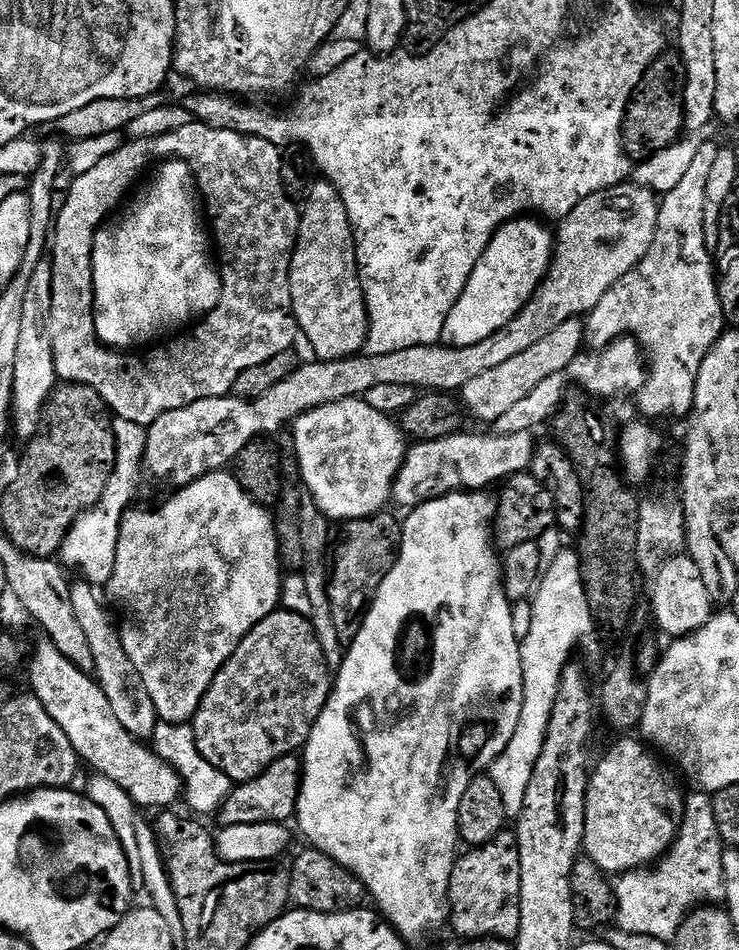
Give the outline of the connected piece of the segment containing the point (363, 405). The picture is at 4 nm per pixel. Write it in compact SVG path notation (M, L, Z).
M364 398L338 401L334 404L323 405L320 408L311 409L303 416L298 417L291 425L290 433L291 432L292 440L296 443L296 445L294 445L294 451L300 463L299 479L306 489L307 495L312 497L312 501L319 506L322 510L322 514L328 517L329 521L336 522L336 520L344 520L343 522L359 522L371 516L381 515L381 513L387 509L384 507L390 504L392 500L392 487L396 481L396 476L400 472L400 468L404 464L404 458L407 456L410 449L409 441L406 439L399 423L397 423L391 415L380 413L378 410L372 409Z

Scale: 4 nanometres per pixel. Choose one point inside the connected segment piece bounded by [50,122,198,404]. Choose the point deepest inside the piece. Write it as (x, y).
(79, 357)

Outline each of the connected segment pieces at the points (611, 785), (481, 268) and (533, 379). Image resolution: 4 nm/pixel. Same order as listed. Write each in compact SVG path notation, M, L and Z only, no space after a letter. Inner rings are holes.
M620 738L597 764L595 761L588 781L582 848L587 859L593 860L606 874L635 872L655 865L672 847L677 837L678 814L683 813L685 806L685 793L676 789L675 782L668 777L669 769L639 739L628 739L632 738Z
M517 218L504 224L494 234L478 266L474 266L458 302L446 318L442 337L445 345L449 348L466 348L486 342L531 305L532 296L540 289L540 283L552 265L554 236L543 226L536 218Z
M577 318L564 322L557 330L548 334L546 338L536 342L534 346L503 362L500 366L484 372L481 376L467 382L462 389L462 408L476 419L493 424L523 398L530 395L541 382L562 373L576 357L583 351L586 342L586 324L583 319Z

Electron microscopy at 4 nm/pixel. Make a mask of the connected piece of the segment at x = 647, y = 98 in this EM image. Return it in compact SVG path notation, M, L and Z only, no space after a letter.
M665 50L646 70L624 115L622 146L629 160L639 162L654 158L658 150L666 150L681 139L684 126L684 95L686 94L686 66L679 51Z

